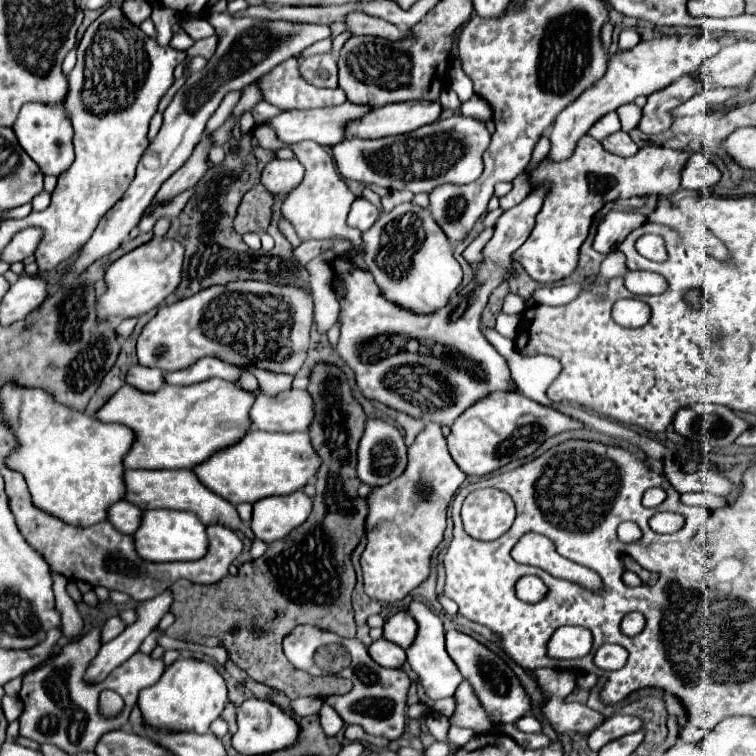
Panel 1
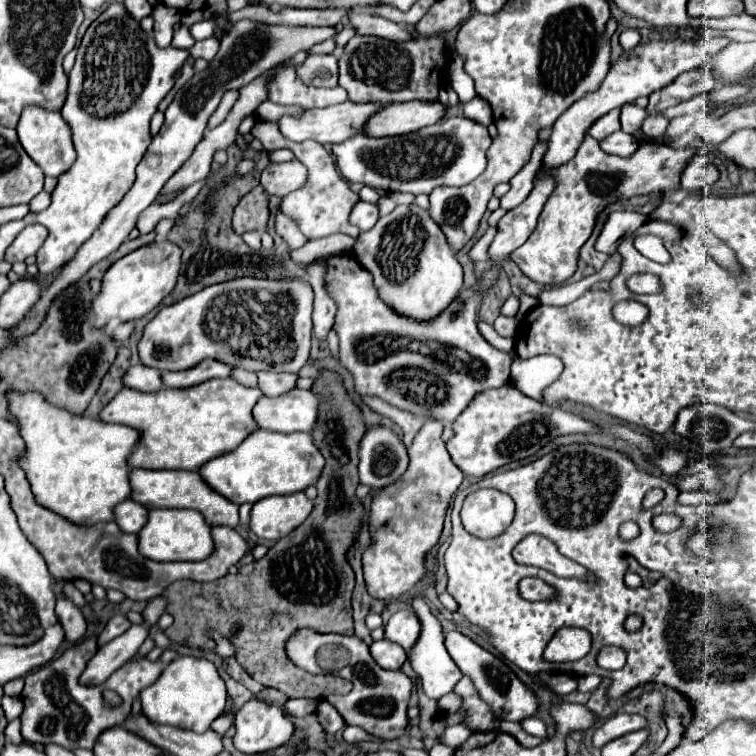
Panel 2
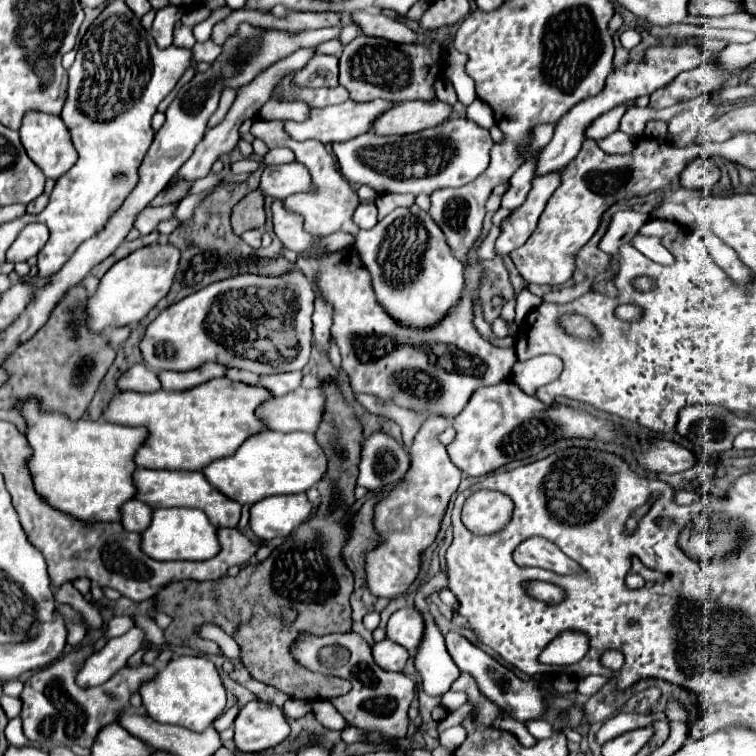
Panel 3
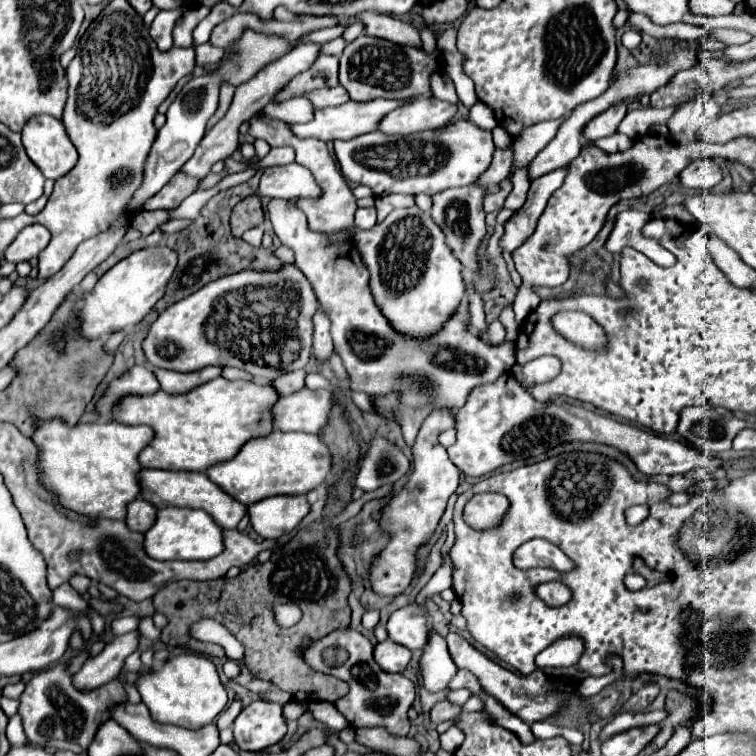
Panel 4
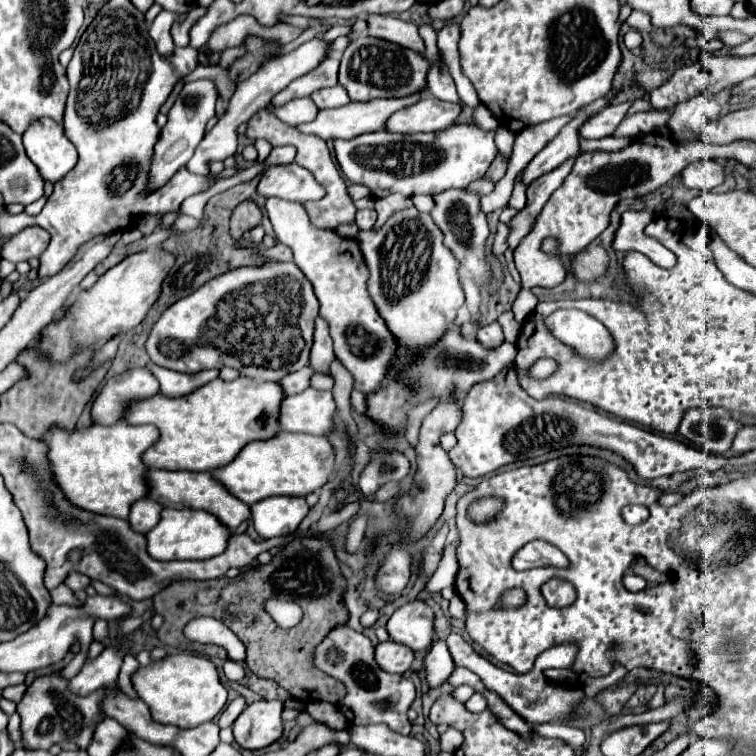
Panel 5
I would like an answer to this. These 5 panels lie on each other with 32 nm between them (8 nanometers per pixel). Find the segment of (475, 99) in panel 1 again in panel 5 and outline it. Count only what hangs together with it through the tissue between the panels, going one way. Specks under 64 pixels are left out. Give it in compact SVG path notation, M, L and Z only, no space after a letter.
M478 104L474 108L472 118L474 118L474 124L484 128L484 130L496 130L498 128L498 120L492 116L492 112L488 112L488 108L484 108L484 104Z

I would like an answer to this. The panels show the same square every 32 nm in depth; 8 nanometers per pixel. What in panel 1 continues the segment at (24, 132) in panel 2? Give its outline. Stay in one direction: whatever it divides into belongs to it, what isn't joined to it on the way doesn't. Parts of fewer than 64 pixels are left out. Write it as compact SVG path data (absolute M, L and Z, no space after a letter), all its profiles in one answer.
M60 100L60 104L36 104L36 102L24 104L12 130L14 130L20 146L24 148L24 152L40 166L40 170L44 174L58 176L60 172L64 172L68 168L68 164L72 164L72 160L74 160L72 124L66 114L64 100Z

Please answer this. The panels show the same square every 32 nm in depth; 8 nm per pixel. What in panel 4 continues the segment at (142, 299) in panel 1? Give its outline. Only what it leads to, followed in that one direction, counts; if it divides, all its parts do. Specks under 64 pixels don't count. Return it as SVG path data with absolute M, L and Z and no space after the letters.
M160 244L140 252L132 252L128 258L112 266L96 284L90 294L84 294L80 306L80 328L88 338L100 338L112 330L124 330L138 324L154 304L164 296L168 280L176 270L176 252Z

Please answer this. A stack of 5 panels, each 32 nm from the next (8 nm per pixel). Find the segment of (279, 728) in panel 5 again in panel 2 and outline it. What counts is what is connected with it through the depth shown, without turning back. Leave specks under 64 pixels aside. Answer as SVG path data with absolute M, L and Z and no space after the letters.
M248 700L234 716L236 734L234 746L244 754L264 754L284 746L294 736L290 716L274 704L264 700Z

